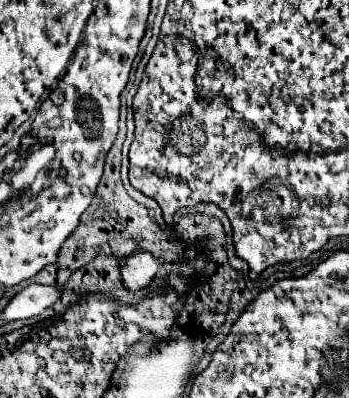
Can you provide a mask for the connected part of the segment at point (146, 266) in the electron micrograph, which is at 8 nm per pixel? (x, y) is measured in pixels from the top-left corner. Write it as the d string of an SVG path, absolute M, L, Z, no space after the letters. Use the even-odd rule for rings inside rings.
M134 250L128 258L120 262L122 286L130 292L138 292L152 284L164 260L154 258L148 250Z

